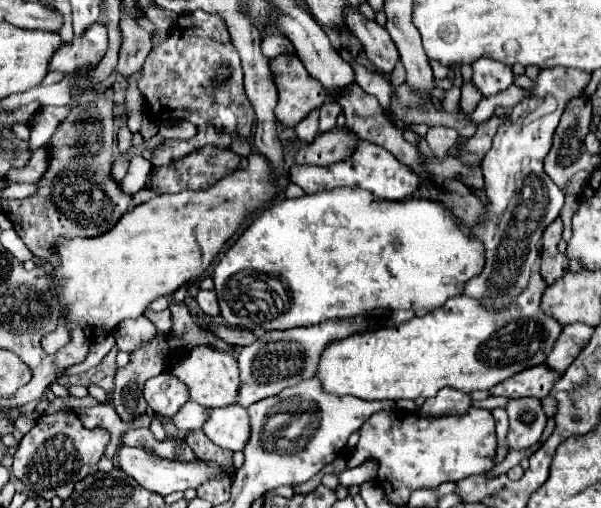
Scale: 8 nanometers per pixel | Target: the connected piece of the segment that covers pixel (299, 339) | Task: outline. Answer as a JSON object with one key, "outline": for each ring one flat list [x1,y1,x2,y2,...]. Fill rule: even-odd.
{"outline":[[359,318,349,320,327,320,315,326,299,326,289,330,275,330,253,342,251,346,241,348,237,362,241,370,241,384,239,384,239,396,237,404,247,408,253,402,259,402,267,396,279,394,287,386,295,386,301,380,307,380,315,374,315,362,319,360,319,352,323,352,325,344,337,338,347,338,355,332,367,330,365,322,359,322]]}

